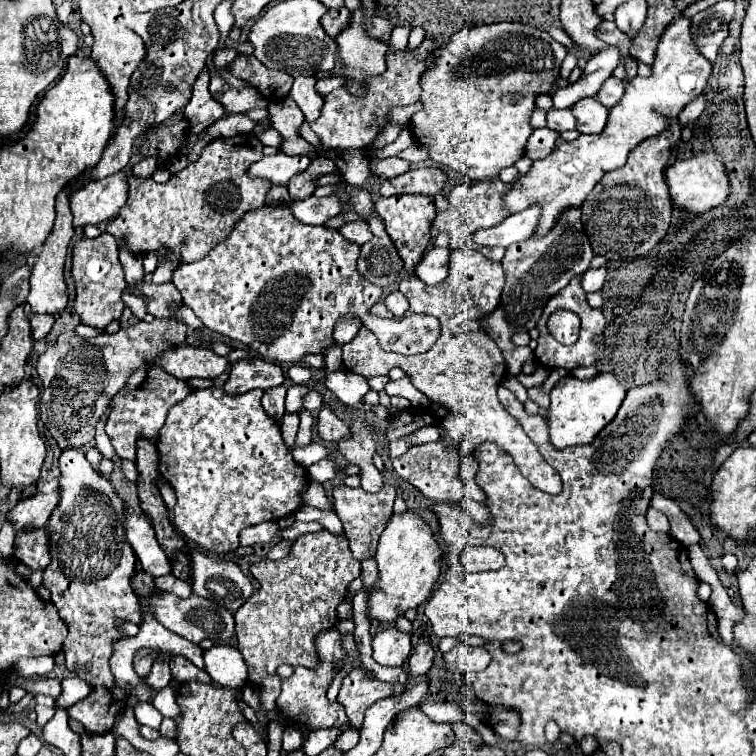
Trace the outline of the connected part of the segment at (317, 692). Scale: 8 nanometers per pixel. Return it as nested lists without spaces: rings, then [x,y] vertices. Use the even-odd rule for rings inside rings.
[[[337,629],[321,631],[321,635],[317,635],[315,639],[315,647],[317,647],[317,661],[319,661],[317,667],[313,669],[295,667],[293,675],[283,679],[283,689],[277,699],[277,709],[299,727],[311,727],[311,729],[327,729],[327,727],[341,727],[341,725],[347,727],[349,723],[343,707],[339,703],[329,703],[325,697],[327,687],[331,685],[335,675],[333,659],[345,657],[345,649],[341,647],[341,633]]]

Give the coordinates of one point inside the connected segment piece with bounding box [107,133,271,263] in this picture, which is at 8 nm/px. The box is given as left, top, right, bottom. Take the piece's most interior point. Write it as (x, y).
(213, 194)

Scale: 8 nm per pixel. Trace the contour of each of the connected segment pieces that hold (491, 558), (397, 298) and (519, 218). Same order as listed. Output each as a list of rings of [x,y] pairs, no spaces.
[[[465,547],[461,553],[461,565],[469,573],[477,573],[477,571],[501,569],[505,565],[505,559],[497,549],[491,547]]]
[[[391,291],[391,293],[385,297],[385,305],[387,305],[387,309],[389,309],[395,317],[401,317],[401,315],[407,311],[407,307],[409,307],[407,299],[405,299],[399,291]]]
[[[529,207],[521,213],[509,215],[497,227],[475,231],[471,239],[475,245],[481,245],[481,247],[509,247],[517,241],[529,239],[537,227],[537,219],[539,219],[537,207]]]

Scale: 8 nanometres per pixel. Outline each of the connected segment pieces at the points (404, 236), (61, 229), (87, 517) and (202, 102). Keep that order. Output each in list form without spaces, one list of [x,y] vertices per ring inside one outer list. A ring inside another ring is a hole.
[[[393,195],[393,197],[379,197],[375,201],[375,211],[385,223],[385,231],[389,233],[393,245],[397,247],[397,253],[403,259],[403,269],[411,271],[419,261],[421,255],[427,249],[427,243],[431,239],[431,221],[435,215],[435,203],[429,195]]]
[[[73,179],[71,183],[67,183],[63,187],[63,191],[57,195],[57,203],[55,203],[55,225],[49,233],[49,237],[45,239],[41,251],[35,255],[33,259],[33,267],[31,267],[31,291],[27,297],[27,303],[31,305],[33,313],[59,313],[67,307],[69,295],[67,295],[67,285],[65,285],[65,277],[63,277],[63,265],[65,265],[65,255],[67,255],[67,247],[69,241],[73,237],[73,225],[71,225],[71,211],[69,211],[69,187],[73,187],[73,183],[77,183],[77,179]]]
[[[75,449],[61,453],[59,473],[61,499],[43,527],[49,531],[51,547],[51,563],[43,571],[43,585],[49,589],[51,603],[57,605],[59,617],[69,629],[63,643],[65,667],[91,687],[85,699],[69,707],[69,717],[77,719],[89,735],[101,735],[111,731],[117,717],[125,711],[127,697],[133,689],[115,681],[109,659],[113,655],[113,643],[125,637],[117,629],[117,621],[135,625],[143,621],[141,599],[131,585],[137,557],[125,537],[125,503],[117,495],[109,475],[95,471],[85,455]],[[55,535],[61,537],[55,541]]]
[[[206,65],[203,71],[197,77],[193,87],[193,99],[189,107],[183,109],[187,121],[189,121],[189,131],[199,135],[203,129],[207,129],[213,121],[217,121],[225,109],[221,103],[217,103],[211,93],[209,93],[210,74]]]

